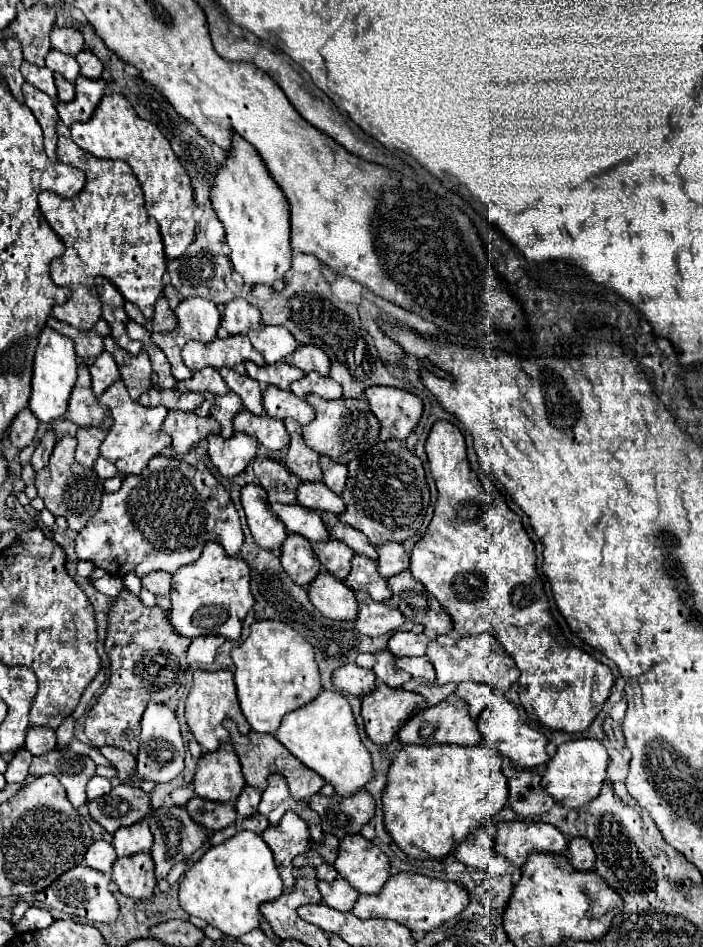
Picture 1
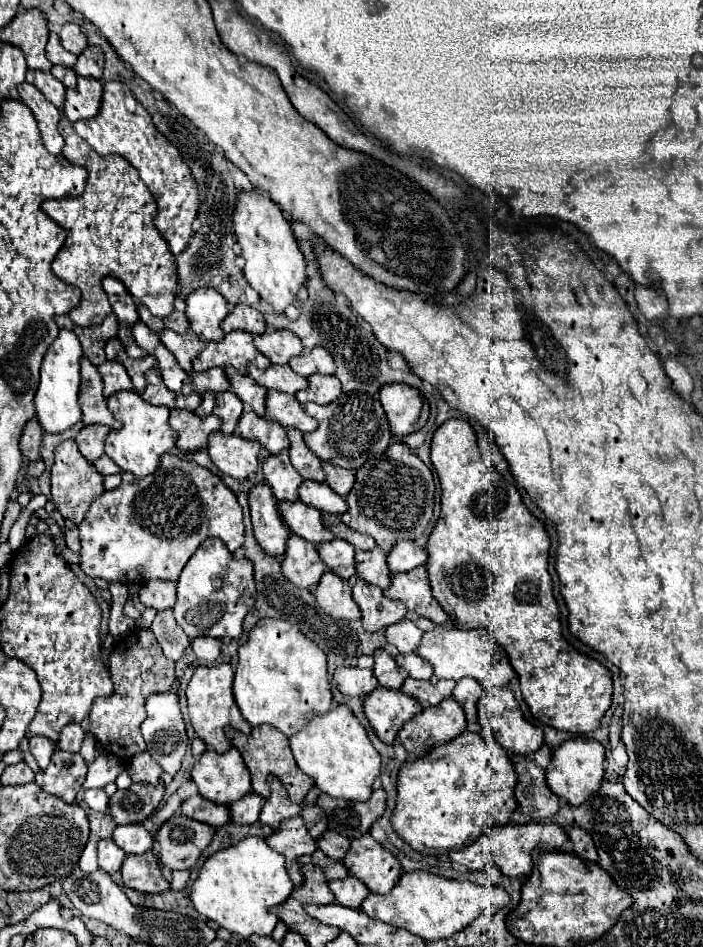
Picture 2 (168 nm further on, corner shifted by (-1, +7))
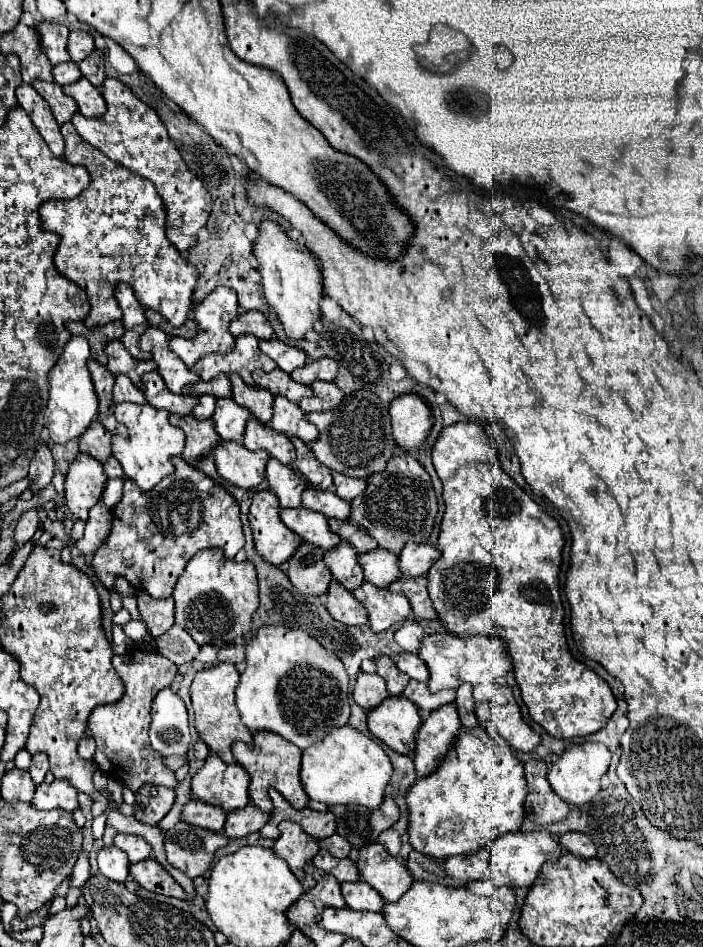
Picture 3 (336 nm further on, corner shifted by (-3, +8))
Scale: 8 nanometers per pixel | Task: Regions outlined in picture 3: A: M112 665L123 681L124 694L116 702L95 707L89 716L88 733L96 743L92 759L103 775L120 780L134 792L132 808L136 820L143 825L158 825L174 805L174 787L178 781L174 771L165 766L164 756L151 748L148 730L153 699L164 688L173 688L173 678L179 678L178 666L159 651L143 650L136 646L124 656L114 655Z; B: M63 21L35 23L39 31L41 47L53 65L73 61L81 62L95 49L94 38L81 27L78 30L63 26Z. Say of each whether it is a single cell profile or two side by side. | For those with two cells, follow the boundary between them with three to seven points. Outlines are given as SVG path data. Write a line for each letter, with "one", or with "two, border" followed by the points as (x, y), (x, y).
A: two, border (173, 789), (159, 783), (144, 783), (134, 793)
B: two, border (71, 28), (67, 37), (67, 52), (71, 60)

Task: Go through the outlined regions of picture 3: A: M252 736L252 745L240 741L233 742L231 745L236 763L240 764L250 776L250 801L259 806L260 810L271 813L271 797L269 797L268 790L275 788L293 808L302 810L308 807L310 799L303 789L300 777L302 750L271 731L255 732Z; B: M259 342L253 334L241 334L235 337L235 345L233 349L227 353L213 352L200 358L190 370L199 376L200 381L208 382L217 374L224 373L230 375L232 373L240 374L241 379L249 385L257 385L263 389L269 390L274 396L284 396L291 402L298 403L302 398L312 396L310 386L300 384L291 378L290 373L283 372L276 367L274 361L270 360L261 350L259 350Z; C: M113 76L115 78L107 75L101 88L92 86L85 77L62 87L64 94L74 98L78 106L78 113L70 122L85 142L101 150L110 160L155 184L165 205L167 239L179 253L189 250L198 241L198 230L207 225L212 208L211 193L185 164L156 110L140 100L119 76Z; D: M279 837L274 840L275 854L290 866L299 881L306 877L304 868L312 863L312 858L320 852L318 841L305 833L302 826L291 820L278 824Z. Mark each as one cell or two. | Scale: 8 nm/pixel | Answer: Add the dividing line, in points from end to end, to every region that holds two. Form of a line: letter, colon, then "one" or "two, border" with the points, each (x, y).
A: one
B: two, border (275, 366), (270, 370), (256, 368), (251, 373), (254, 384)
C: two, border (101, 88), (105, 111), (98, 117), (87, 117), (78, 113)
D: one

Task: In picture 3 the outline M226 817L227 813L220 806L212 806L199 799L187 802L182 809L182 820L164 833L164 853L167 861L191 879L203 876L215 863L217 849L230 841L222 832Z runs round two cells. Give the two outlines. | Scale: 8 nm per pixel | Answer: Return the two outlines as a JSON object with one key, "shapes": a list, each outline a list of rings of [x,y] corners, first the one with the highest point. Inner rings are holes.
{"shapes":[[[[199,799],[190,800],[182,809],[182,819],[185,822],[212,832],[222,832],[226,817],[227,813],[220,806],[212,806]]],[[[182,819],[164,833],[164,853],[175,869],[194,879],[212,867],[217,849],[229,841],[223,832],[198,828]]]]}

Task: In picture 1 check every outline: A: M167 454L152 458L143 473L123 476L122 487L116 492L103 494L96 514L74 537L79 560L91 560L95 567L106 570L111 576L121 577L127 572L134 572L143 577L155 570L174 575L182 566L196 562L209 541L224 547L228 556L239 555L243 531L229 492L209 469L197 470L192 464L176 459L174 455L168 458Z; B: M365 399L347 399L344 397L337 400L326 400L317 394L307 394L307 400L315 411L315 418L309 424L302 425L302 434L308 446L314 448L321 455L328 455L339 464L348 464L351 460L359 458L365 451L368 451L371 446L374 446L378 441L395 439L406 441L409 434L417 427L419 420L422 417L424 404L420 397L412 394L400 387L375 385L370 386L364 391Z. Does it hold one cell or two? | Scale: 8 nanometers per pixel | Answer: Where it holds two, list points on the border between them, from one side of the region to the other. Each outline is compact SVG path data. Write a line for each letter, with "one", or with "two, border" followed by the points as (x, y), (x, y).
A: one
B: two, border (365, 398), (371, 413), (379, 424), (379, 440)

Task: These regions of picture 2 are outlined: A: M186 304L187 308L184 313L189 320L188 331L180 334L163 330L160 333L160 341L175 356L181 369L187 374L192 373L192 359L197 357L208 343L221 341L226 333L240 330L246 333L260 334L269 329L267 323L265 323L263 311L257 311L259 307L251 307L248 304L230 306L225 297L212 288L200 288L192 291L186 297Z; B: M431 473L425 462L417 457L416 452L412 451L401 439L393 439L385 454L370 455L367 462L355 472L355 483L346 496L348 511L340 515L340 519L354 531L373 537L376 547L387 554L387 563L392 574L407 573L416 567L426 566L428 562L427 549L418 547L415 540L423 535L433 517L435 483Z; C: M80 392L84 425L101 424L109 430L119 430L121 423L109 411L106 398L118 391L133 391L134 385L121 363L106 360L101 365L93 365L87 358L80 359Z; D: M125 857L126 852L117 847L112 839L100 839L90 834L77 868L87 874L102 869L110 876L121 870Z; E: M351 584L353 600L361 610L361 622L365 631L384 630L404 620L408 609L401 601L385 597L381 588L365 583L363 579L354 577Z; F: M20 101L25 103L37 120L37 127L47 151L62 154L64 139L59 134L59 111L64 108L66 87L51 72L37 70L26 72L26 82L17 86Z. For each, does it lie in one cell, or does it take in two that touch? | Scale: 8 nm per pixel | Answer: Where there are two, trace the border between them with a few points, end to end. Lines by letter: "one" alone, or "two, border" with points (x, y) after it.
A: two, border (232, 306), (230, 311), (220, 321), (220, 328), (225, 334)
B: two, border (414, 542), (410, 539), (400, 539), (391, 547), (387, 554)
C: two, border (98, 366), (97, 369), (103, 381), (103, 395), (105, 398)
D: two, border (100, 839), (97, 844), (97, 864), (100, 868)
E: one
F: two, border (26, 82), (31, 83), (59, 110)

